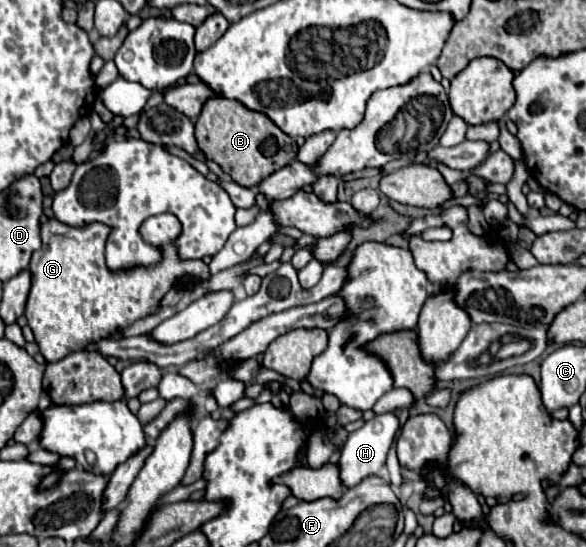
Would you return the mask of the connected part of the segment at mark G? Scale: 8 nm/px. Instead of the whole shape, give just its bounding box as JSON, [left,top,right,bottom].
[26,213,210,363]

